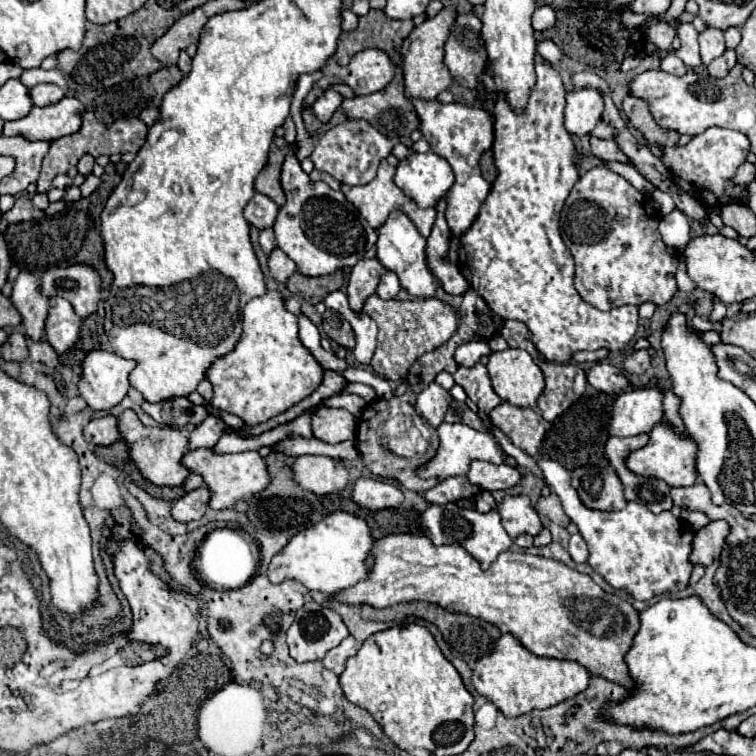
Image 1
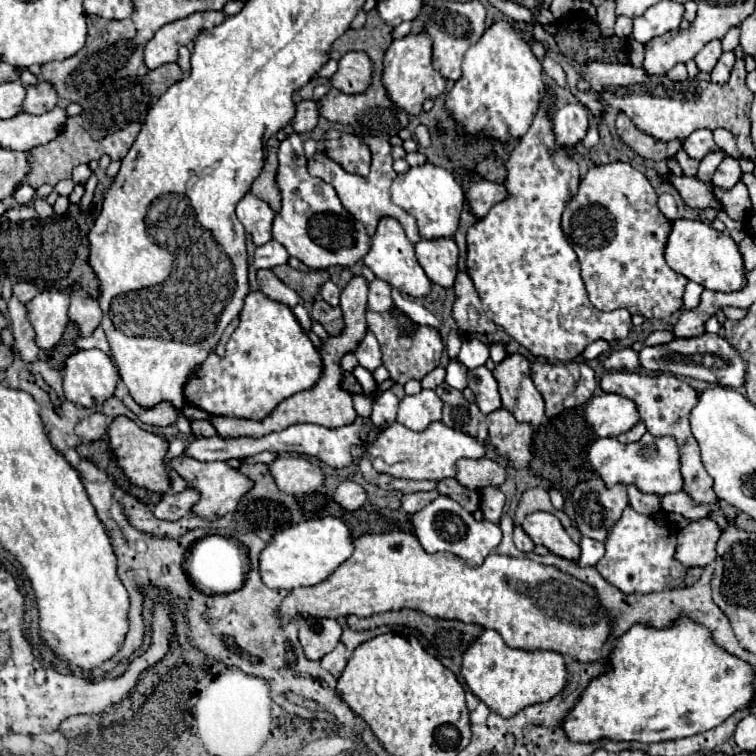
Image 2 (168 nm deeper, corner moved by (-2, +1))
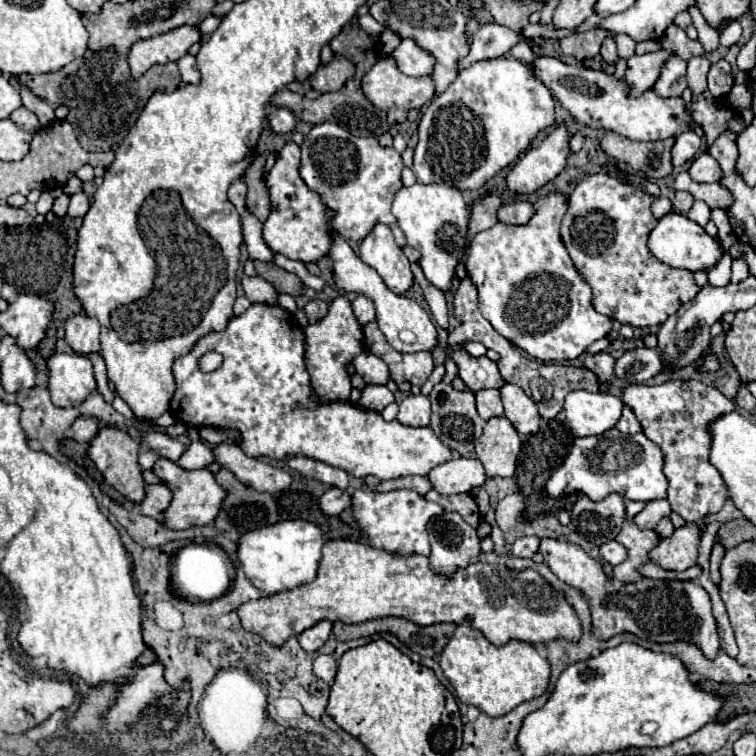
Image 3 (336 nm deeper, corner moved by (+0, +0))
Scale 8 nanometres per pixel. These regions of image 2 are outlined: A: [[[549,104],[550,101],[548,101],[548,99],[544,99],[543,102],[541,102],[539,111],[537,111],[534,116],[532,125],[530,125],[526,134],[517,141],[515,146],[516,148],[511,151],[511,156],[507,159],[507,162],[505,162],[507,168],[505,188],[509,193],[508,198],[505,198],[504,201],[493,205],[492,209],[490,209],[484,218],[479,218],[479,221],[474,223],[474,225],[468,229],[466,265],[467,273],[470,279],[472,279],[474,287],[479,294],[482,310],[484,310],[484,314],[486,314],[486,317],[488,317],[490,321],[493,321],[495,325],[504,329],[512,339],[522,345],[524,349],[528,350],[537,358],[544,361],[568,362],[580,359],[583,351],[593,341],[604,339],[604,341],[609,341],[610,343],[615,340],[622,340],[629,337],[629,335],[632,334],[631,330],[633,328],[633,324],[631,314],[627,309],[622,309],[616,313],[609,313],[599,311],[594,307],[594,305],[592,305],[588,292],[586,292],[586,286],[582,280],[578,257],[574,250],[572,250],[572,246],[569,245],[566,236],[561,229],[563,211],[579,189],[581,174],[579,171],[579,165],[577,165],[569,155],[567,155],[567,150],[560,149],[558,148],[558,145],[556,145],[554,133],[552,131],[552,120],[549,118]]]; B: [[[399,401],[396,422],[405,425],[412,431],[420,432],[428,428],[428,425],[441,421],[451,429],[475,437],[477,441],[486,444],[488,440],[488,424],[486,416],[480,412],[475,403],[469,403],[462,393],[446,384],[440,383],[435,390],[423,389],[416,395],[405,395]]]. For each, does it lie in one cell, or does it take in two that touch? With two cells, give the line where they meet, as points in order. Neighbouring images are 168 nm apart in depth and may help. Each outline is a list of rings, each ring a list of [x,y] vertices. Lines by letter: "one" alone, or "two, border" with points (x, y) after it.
A: one
B: two, border (435, 390), (435, 394), (441, 401), (441, 420)

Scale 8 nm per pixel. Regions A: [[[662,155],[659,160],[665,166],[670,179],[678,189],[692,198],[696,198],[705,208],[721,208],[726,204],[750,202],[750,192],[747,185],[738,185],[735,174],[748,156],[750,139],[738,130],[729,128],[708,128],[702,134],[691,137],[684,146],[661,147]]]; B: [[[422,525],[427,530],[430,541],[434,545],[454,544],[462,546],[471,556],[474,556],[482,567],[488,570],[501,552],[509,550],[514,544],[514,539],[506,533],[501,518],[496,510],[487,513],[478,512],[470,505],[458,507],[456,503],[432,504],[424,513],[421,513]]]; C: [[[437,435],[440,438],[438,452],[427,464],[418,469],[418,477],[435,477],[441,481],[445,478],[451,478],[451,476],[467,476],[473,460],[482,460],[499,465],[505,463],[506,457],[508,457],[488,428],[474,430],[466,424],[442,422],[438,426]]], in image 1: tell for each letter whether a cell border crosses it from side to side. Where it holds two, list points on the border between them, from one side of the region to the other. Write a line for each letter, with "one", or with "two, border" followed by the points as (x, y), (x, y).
A: one
B: one
C: one

